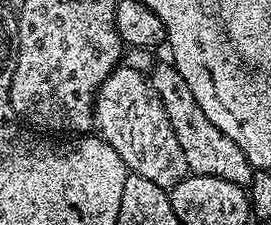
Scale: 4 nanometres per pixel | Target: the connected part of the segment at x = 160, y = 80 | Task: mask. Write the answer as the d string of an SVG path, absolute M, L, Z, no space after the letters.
M172 64L157 65L151 72L151 84L158 99L167 111L167 119L175 131L175 139L179 139L179 147L183 147L183 159L187 159L190 174L199 177L218 177L235 185L248 186L254 175L253 164L239 151L235 139L227 139L207 115L203 115L203 107L195 103L195 95L191 95L191 87L183 83L183 75L174 69Z

